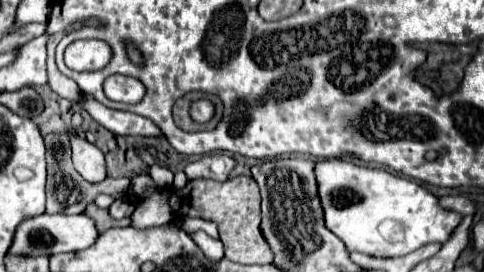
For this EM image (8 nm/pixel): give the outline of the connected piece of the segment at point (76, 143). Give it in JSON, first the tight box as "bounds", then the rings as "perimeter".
{"bounds":[70,134,106,184],"perimeter":[[[70,134],[70,144],[72,144],[72,162],[76,172],[86,182],[92,184],[102,182],[106,178],[106,164],[100,156],[100,150],[76,134]]]}

